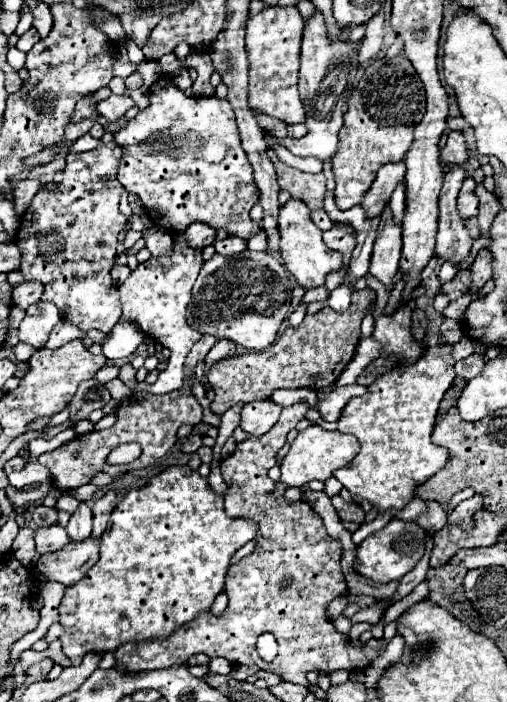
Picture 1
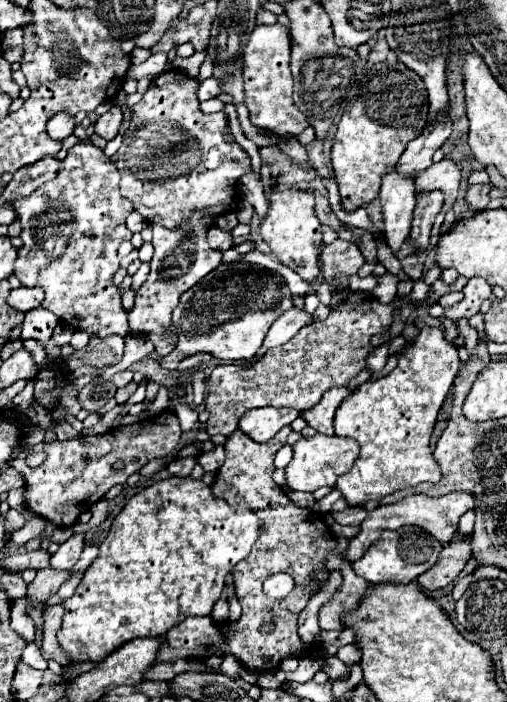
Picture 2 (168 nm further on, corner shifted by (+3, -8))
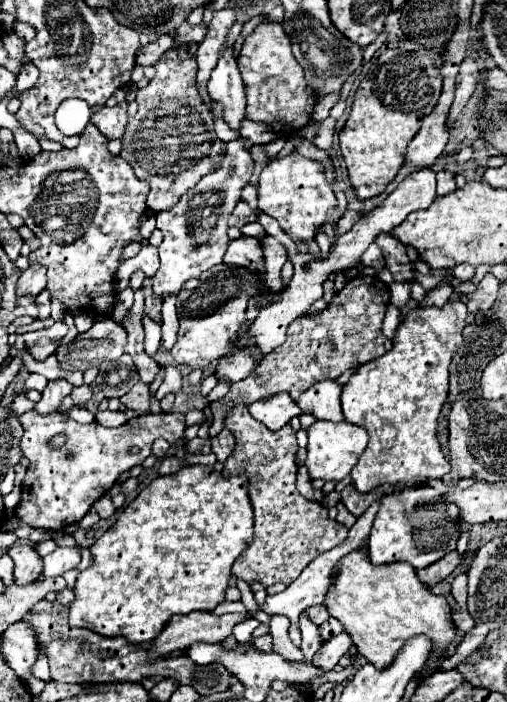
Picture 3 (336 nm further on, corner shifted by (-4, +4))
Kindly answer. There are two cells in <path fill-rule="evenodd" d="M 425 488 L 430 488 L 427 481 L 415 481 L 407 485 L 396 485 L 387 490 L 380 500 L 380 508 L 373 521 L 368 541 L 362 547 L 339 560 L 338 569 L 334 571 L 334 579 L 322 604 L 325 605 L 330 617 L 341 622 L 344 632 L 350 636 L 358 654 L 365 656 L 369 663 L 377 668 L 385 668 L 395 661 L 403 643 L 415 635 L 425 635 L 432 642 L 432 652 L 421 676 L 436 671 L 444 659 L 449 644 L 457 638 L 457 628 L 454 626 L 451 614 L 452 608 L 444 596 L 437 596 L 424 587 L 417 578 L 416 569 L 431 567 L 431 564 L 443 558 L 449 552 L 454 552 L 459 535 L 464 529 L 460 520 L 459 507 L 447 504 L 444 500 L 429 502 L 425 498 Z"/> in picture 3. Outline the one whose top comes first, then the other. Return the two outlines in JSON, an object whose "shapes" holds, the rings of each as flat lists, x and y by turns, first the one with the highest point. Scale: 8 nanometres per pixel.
{"shapes":[[[415,481,389,488,382,496,368,539,371,564,409,563,412,568,422,569,431,567,431,564,455,551,464,529,459,507,444,500,429,502,425,492,421,492,425,488,430,488,427,481]],[[364,541,362,547,339,560,322,604,330,617,341,622,358,654,377,668,385,668,395,661,403,643,413,636,427,636,432,642,432,652,421,673,425,677,436,671,444,659,442,654,457,638,457,628,451,619,452,608,447,602,444,596,437,596,424,587,411,564,371,564,368,541]]]}

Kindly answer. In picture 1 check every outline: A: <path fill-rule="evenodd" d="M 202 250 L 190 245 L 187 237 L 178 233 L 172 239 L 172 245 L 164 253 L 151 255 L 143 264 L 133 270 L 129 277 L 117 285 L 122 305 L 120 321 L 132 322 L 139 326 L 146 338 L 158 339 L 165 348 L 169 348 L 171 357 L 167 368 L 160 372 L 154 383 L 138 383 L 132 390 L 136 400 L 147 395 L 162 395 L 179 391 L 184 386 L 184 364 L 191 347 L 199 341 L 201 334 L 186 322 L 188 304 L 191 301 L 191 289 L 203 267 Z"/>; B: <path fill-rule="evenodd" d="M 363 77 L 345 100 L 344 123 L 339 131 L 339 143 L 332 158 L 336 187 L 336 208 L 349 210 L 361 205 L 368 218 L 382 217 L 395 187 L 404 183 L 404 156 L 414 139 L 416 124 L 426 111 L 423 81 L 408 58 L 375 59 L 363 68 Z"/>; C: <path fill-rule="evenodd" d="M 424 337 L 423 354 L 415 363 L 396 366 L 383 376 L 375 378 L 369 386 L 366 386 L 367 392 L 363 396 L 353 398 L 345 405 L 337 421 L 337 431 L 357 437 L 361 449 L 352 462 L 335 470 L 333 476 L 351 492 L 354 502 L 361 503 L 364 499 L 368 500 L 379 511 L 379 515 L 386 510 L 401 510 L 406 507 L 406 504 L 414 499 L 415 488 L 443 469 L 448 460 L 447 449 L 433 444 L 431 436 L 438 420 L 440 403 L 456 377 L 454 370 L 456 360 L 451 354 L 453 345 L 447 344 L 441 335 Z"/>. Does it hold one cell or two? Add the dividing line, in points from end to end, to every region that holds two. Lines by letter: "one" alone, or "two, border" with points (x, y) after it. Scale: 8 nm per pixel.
A: one
B: two, border (403, 161), (385, 163), (376, 172), (371, 187), (360, 201), (361, 204)
C: one

